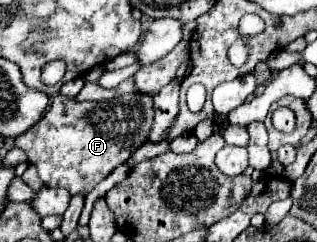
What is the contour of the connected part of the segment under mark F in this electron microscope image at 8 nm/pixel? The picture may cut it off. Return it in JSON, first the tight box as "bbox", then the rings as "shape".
{"bbox":[16,92,152,196],"shape":[[[132,92],[104,102],[78,102],[58,94],[44,118],[16,138],[16,146],[28,154],[30,164],[38,168],[48,188],[66,188],[72,196],[78,192],[88,194],[108,176],[108,170],[124,164],[132,152],[148,140],[152,122],[152,94]]]}

